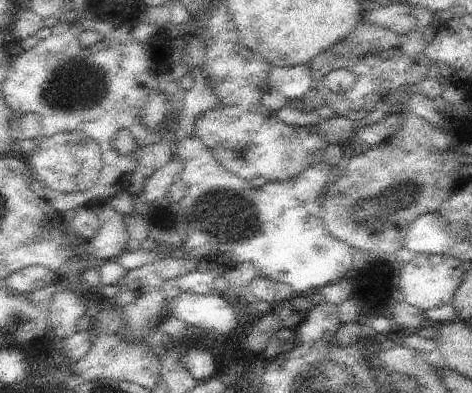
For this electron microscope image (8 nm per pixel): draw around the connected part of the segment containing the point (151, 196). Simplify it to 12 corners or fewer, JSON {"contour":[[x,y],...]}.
{"contour":[[172,158],[145,181],[143,199],[150,206],[166,197],[183,178],[183,159]]}

